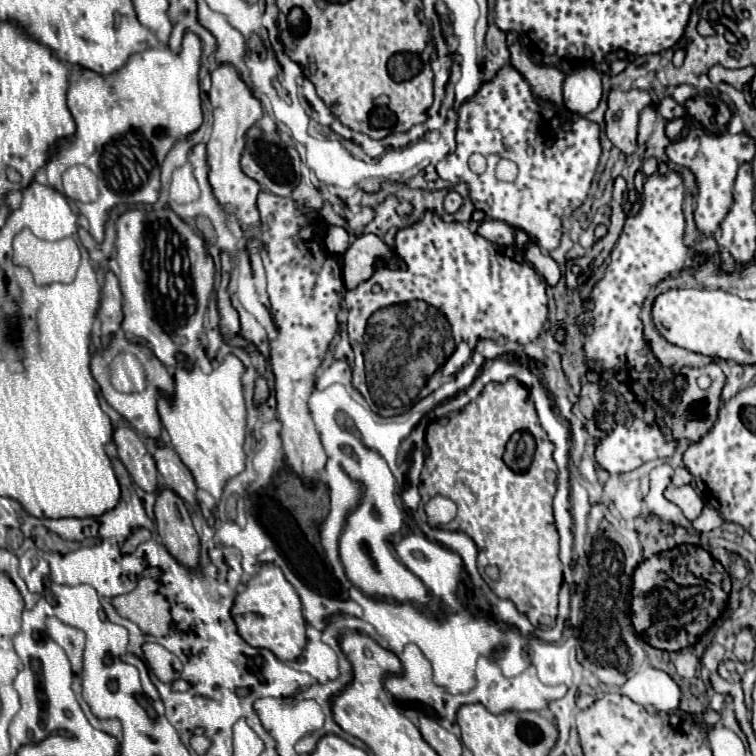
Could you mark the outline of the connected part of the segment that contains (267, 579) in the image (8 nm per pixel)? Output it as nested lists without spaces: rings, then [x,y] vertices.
[[[261,564],[259,574],[247,582],[243,592],[237,594],[233,618],[237,630],[241,632],[241,638],[247,644],[253,644],[253,648],[271,650],[281,662],[295,662],[307,644],[307,622],[303,618],[301,598],[295,592],[295,588],[287,582],[281,568],[273,564]]]

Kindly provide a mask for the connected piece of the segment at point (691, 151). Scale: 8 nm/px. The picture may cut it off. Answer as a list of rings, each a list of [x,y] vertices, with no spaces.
[[[687,116],[687,126],[681,134],[683,138],[667,146],[667,156],[675,164],[683,164],[691,168],[691,172],[697,178],[697,208],[695,208],[695,224],[697,230],[703,236],[711,236],[713,230],[721,224],[721,220],[727,216],[731,208],[731,190],[735,184],[737,168],[743,162],[751,162],[755,156],[755,144],[749,136],[745,134],[721,134],[721,136],[711,136],[701,124],[691,120]]]

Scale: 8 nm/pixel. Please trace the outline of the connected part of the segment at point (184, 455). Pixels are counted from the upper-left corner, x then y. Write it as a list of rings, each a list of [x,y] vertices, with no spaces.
[[[229,354],[209,376],[203,374],[197,368],[193,372],[185,368],[175,370],[175,398],[167,400],[163,394],[159,398],[159,416],[163,422],[163,428],[169,434],[172,448],[181,462],[191,470],[197,488],[209,492],[215,500],[221,498],[221,492],[227,484],[227,480],[235,478],[245,468],[245,452],[243,452],[243,440],[245,440],[245,398],[243,398],[243,374],[245,366],[243,362]]]

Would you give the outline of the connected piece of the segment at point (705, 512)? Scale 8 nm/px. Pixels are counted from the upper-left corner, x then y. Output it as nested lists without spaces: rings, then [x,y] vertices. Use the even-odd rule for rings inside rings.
[[[705,504],[701,514],[692,522],[695,530],[698,532],[710,532],[720,528],[724,521],[719,511],[709,504]]]

